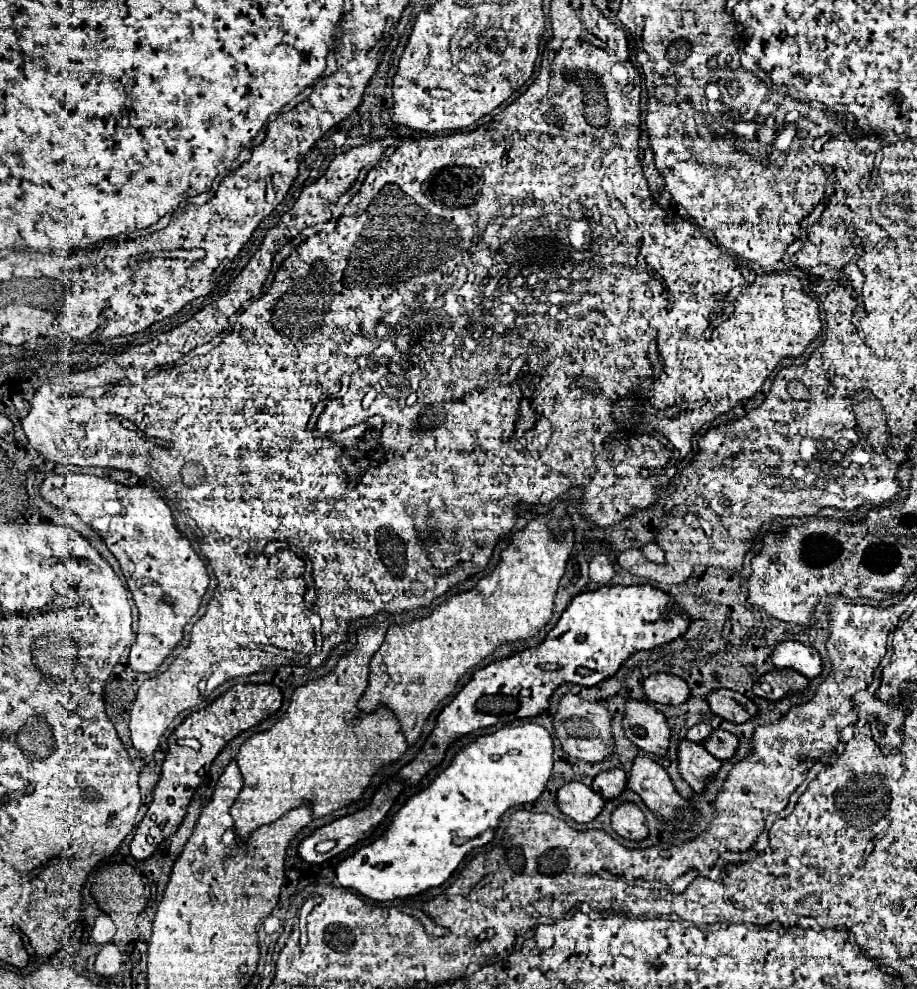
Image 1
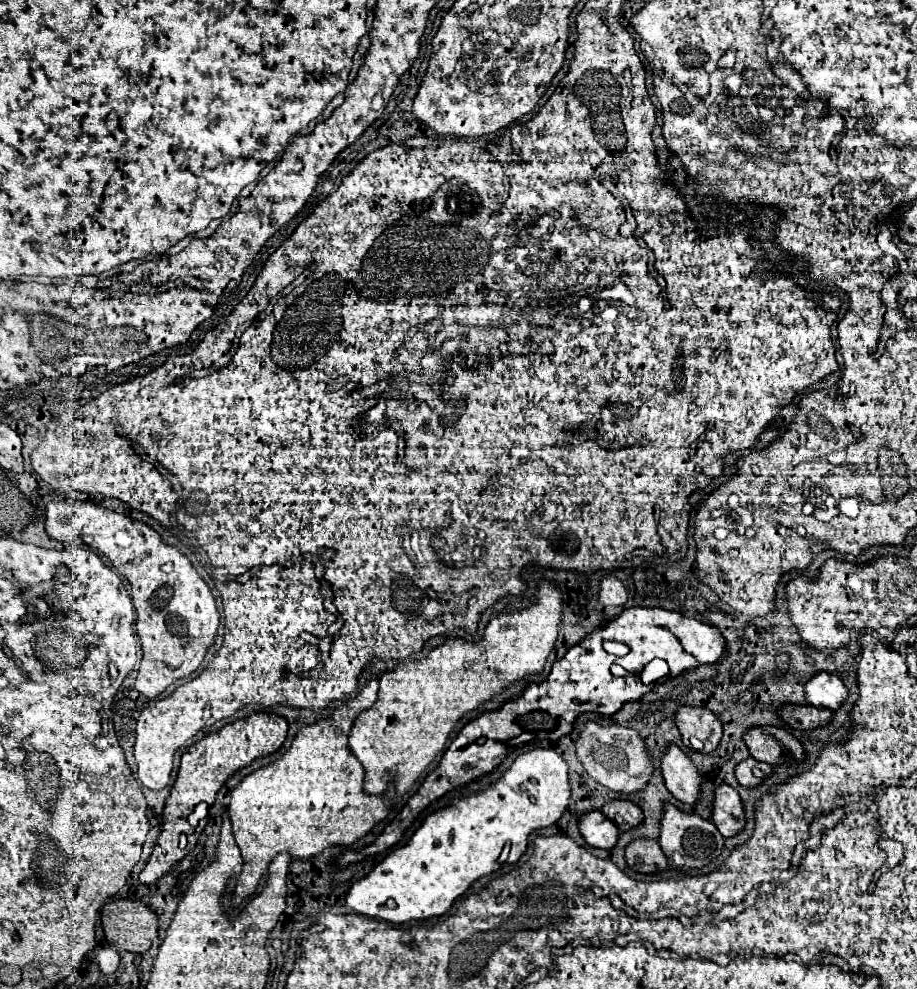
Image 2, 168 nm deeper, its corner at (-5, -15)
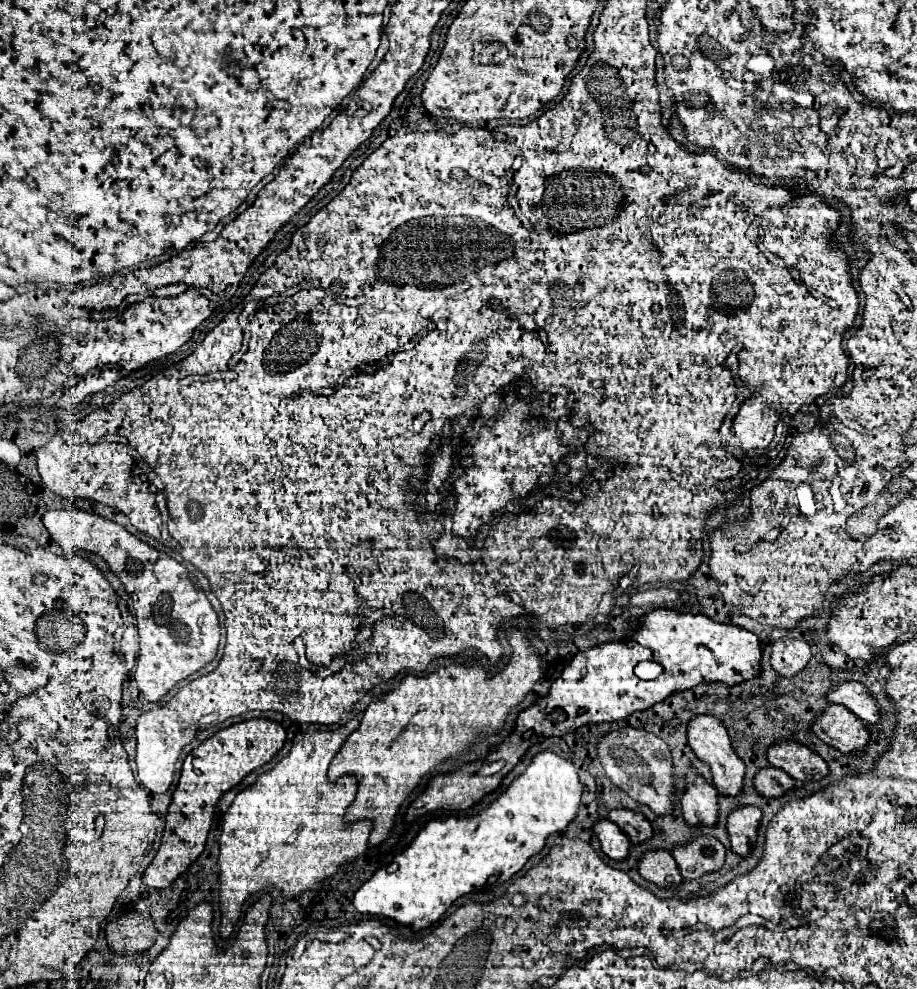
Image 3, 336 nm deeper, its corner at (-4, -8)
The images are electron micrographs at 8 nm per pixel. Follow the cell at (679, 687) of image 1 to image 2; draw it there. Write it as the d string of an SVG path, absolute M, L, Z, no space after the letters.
M681 705L675 711L675 723L687 747L689 747L689 739L697 737L699 741L703 741L701 753L711 753L717 749L723 729L721 729L721 721L709 709Z

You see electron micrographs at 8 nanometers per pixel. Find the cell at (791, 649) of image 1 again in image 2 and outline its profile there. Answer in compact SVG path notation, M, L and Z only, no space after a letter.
M819 671L805 683L805 697L809 705L815 707L827 707L831 711L839 709L839 705L847 697L847 689L839 675Z

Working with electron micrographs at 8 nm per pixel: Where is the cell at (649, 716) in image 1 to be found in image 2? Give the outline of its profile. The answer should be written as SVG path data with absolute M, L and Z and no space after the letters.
M673 743L661 753L659 761L665 787L683 803L693 805L699 797L699 773L691 759Z

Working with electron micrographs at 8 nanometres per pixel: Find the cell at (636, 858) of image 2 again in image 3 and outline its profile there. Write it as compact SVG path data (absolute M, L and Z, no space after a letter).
M656 850L656 852L646 852L640 858L638 864L638 872L644 880L654 882L658 888L670 888L676 884L676 888L684 882L684 878L680 876L678 864L672 858L670 852L666 850Z

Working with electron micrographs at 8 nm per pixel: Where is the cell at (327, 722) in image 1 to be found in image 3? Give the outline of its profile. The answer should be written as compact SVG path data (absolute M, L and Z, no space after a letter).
M360 718L334 732L306 734L270 772L260 774L254 786L244 788L224 814L218 858L222 938L234 932L242 906L252 894L274 886L286 900L292 900L310 890L312 884L334 876L344 862L366 854L372 824L368 820L344 824L344 812L356 796L356 780L342 776L338 782L328 782L326 778L328 764L352 730L358 728Z

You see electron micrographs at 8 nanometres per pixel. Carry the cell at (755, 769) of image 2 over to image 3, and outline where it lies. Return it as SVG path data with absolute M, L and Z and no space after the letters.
M770 766L770 768L762 768L760 772L756 772L754 786L766 798L780 798L796 790L800 784L794 778L790 778L784 770Z

